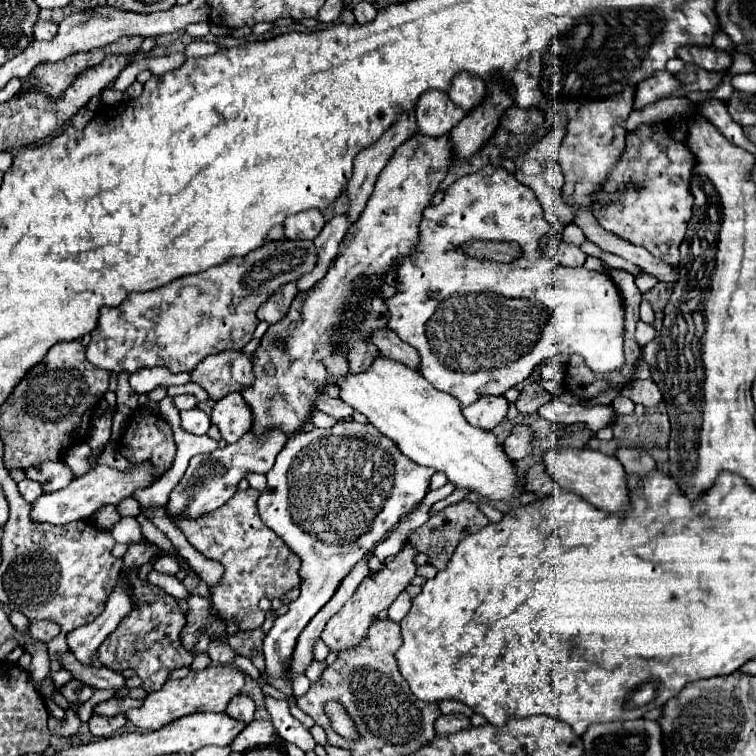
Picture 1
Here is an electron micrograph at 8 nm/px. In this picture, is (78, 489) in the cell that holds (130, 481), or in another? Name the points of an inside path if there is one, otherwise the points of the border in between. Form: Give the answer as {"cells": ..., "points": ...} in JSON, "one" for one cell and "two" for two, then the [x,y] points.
{"cells":"one","points":[[104,491]]}

